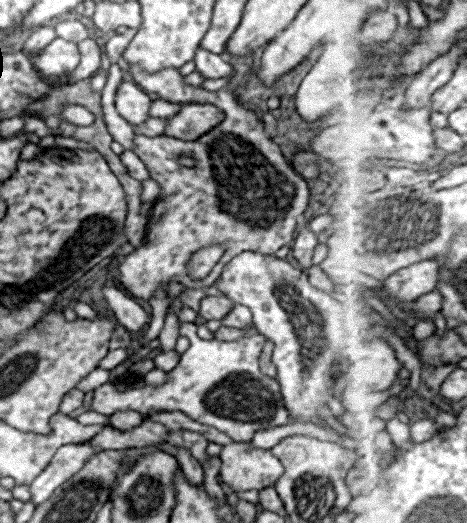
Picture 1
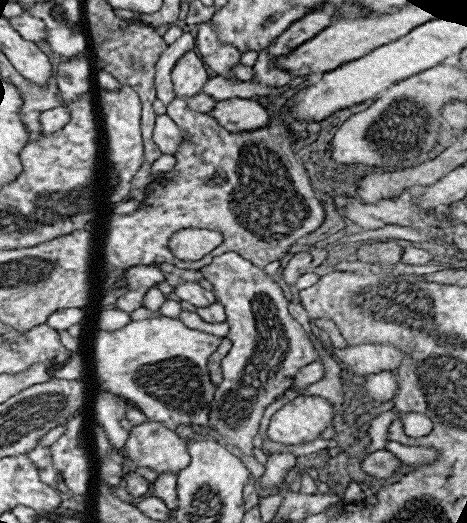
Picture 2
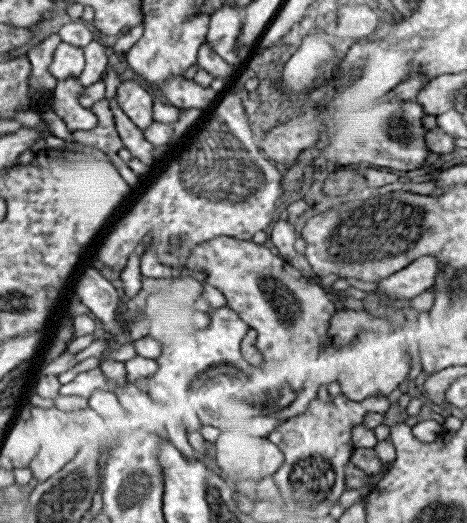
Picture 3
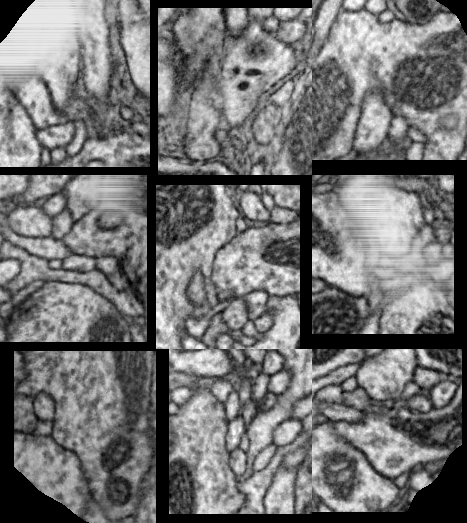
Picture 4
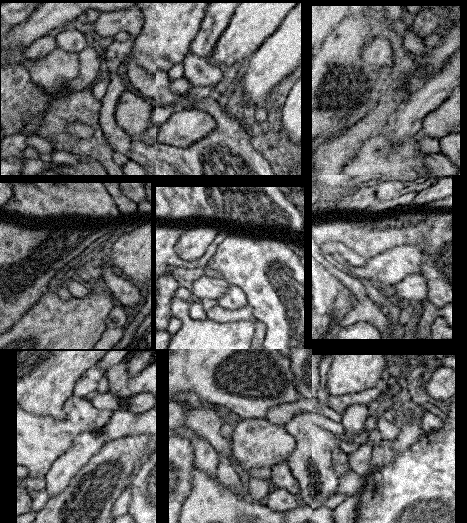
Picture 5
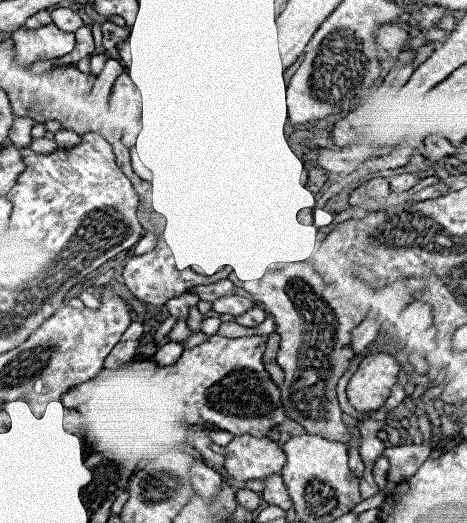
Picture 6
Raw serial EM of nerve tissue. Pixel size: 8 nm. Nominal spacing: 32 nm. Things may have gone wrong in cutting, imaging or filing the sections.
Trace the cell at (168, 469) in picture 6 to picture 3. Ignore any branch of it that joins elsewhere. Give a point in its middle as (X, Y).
(133, 484)

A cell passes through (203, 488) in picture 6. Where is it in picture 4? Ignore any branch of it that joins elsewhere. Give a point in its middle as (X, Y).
(336, 412)

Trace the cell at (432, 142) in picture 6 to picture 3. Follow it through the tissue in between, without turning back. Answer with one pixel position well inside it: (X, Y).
(439, 144)

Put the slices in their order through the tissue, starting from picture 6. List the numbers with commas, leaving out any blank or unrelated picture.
6, 2, 5, 1, 4, 3

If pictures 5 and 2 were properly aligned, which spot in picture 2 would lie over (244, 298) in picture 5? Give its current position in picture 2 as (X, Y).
(221, 314)

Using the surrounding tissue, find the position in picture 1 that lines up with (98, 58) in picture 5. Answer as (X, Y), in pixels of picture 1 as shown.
(99, 49)

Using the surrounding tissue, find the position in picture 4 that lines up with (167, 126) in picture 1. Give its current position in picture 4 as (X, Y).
(73, 211)

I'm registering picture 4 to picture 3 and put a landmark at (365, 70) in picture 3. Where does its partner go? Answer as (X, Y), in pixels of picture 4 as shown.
(195, 34)

